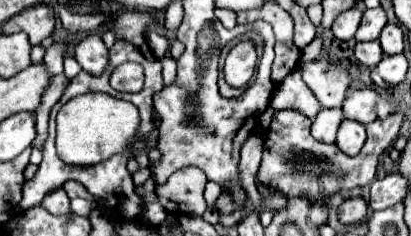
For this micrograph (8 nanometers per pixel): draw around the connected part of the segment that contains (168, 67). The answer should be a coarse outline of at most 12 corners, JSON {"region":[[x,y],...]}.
{"region":[[171,55],[159,59],[165,85],[175,81],[177,61]]}

